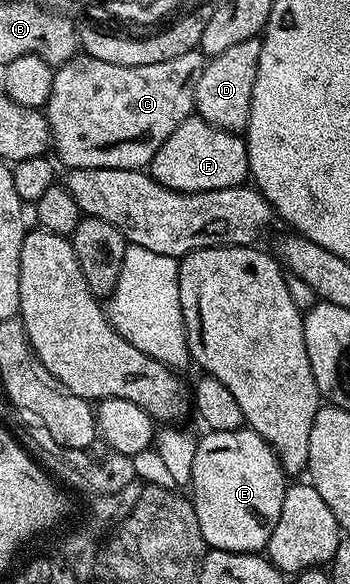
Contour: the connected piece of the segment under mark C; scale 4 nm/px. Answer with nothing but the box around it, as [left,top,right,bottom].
[46,50,205,170]

